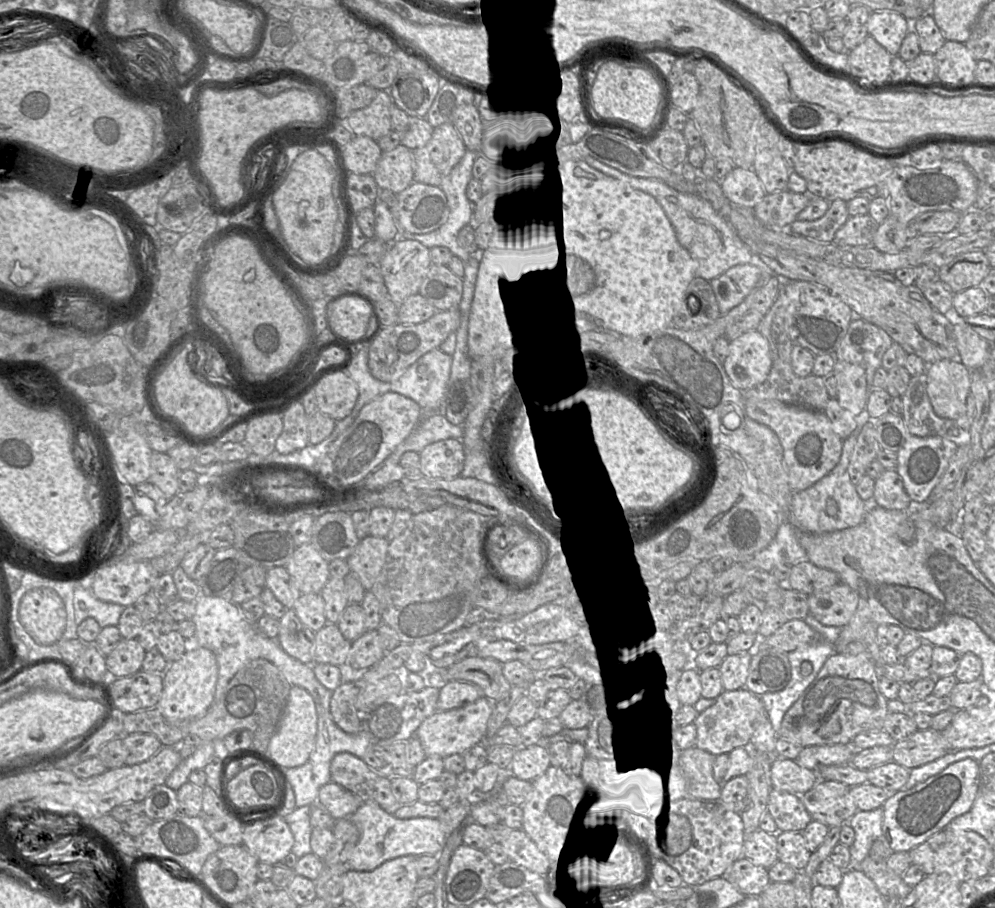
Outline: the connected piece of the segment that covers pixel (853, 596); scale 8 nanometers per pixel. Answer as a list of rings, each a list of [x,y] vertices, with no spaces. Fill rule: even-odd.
[[[843,583],[809,596],[810,615],[824,626],[845,627],[857,607],[857,593]]]

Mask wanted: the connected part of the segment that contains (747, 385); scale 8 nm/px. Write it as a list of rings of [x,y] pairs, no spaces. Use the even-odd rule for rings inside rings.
[[[757,330],[730,341],[723,367],[733,387],[747,391],[763,384],[772,368],[768,340]]]

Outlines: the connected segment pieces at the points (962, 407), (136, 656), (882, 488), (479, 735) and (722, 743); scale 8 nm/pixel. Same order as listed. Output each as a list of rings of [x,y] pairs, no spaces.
[[[952,359],[928,364],[925,374],[927,377],[927,394],[934,412],[939,417],[956,421],[964,432],[969,432],[971,423],[968,417],[967,398],[970,394],[970,370],[958,359]]]
[[[122,639],[106,656],[108,677],[119,678],[141,670],[146,650],[137,639]]]
[[[886,470],[876,479],[873,500],[876,505],[887,510],[905,510],[913,505],[895,470]]]
[[[485,696],[459,709],[437,711],[419,727],[415,736],[420,740],[427,756],[445,758],[454,754],[464,754],[477,744],[486,742],[488,721],[495,702]]]
[[[747,689],[723,691],[706,710],[698,714],[695,721],[697,740],[695,747],[715,756],[729,754],[736,748],[749,748],[756,728],[768,718],[761,698]]]

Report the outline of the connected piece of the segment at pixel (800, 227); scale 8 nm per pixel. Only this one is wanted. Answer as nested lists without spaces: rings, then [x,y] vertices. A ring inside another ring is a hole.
[[[836,199],[830,202],[827,212],[813,221],[795,220],[789,225],[789,231],[820,242],[833,242],[838,229],[850,217],[846,201]]]

